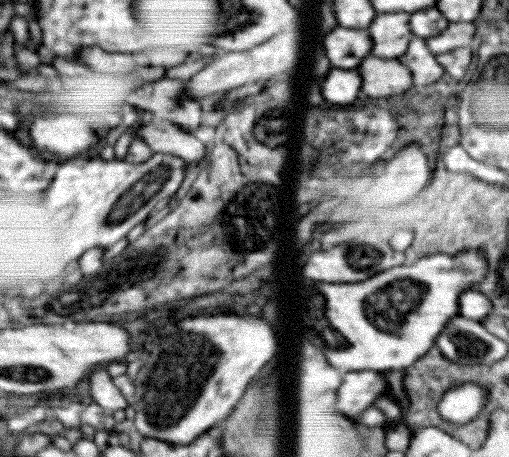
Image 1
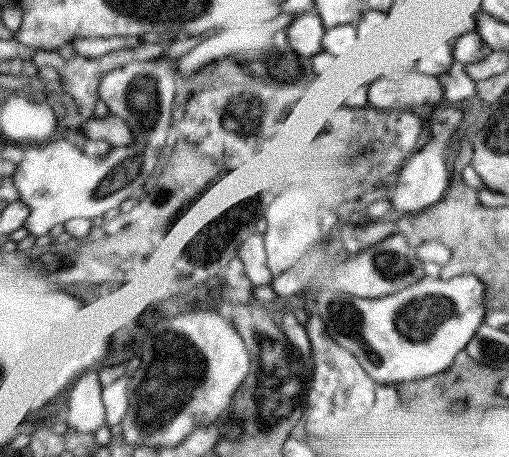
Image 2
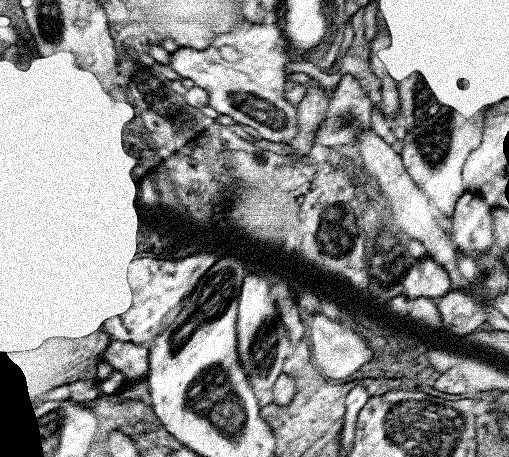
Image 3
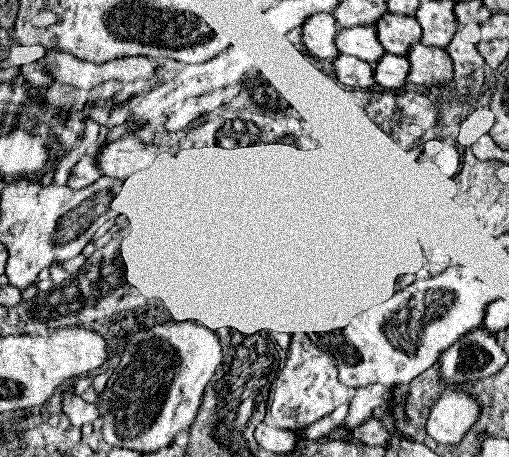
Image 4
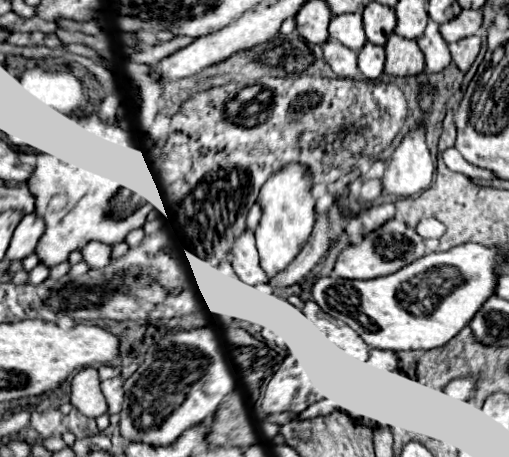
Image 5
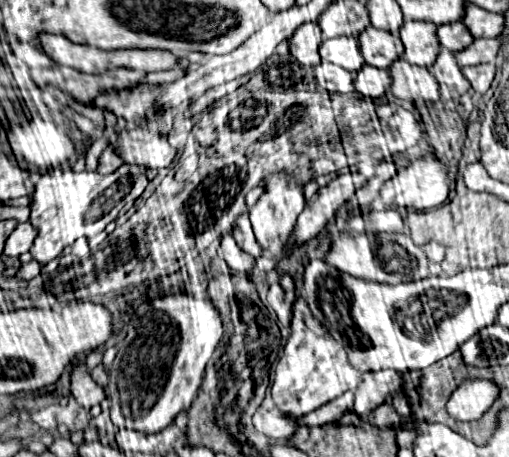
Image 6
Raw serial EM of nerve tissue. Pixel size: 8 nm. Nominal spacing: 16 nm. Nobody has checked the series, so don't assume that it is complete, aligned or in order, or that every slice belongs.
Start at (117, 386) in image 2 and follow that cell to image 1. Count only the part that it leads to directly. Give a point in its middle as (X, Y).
(125, 383)

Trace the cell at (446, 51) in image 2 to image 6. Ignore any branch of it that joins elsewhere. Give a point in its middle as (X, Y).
(422, 46)

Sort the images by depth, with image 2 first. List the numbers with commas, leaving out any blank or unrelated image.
2, 5, 3, 1, 6, 4

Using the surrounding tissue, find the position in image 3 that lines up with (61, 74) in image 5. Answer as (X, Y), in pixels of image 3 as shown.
(322, 23)

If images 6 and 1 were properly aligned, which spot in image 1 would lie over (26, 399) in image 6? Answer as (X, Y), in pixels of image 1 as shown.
(50, 398)

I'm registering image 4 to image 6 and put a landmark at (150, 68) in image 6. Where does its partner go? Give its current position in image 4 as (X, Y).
(131, 77)

